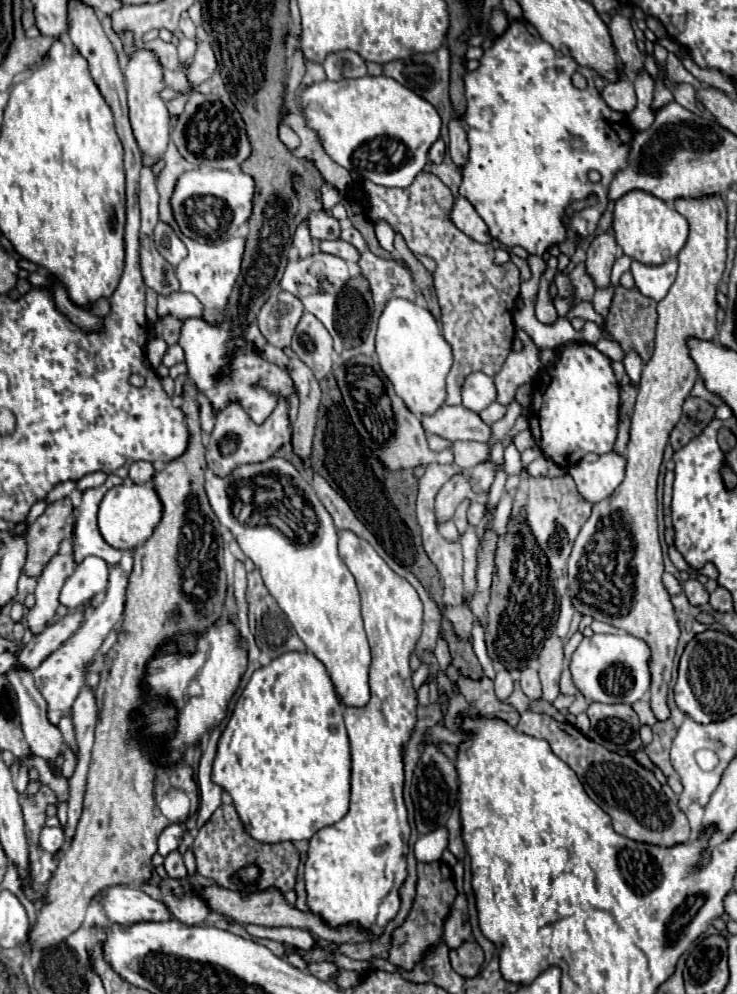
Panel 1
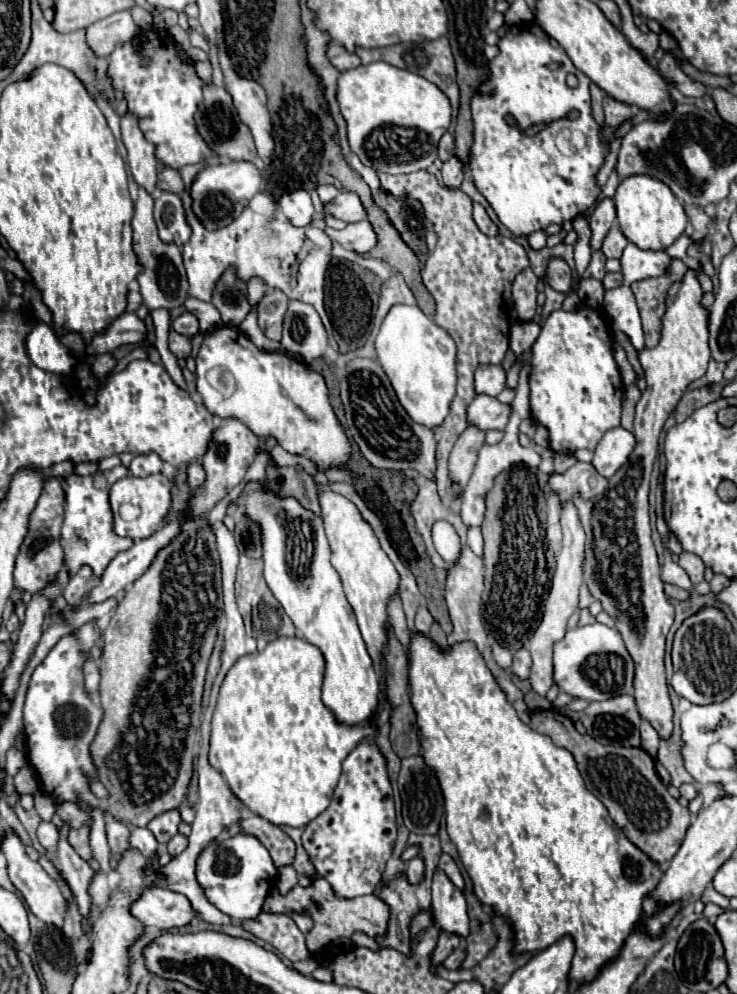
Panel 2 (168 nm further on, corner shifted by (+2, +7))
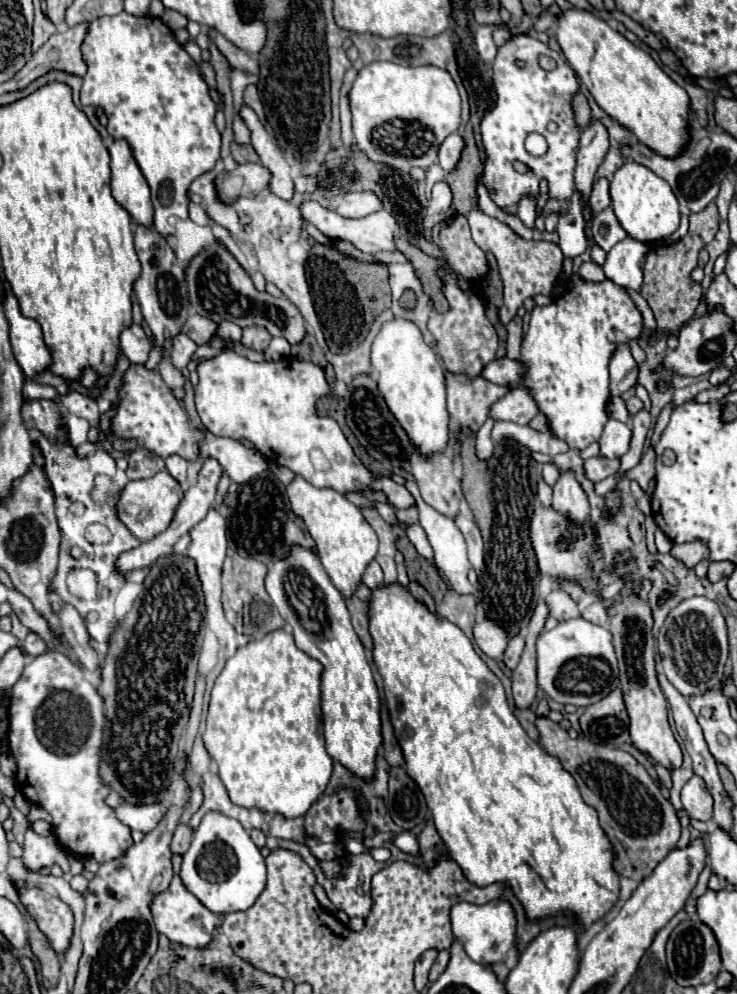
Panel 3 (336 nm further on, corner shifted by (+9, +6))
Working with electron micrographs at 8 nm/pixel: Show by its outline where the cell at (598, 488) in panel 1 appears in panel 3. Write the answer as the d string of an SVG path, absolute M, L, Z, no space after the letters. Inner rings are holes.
M608 420L600 436L600 454L606 458L620 458L628 452L632 432L624 422Z

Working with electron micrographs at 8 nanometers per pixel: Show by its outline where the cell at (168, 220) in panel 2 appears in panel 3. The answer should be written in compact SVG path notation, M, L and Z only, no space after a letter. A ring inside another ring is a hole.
M120 12L116 16L100 16L88 24L82 42L82 58L88 66L80 90L84 106L100 106L108 118L106 130L114 140L126 140L132 156L142 170L154 204L154 228L160 234L172 234L170 216L188 218L188 188L194 178L210 172L220 158L220 132L216 130L216 102L210 96L208 84L200 76L196 62L176 42L174 32L156 16L132 16Z

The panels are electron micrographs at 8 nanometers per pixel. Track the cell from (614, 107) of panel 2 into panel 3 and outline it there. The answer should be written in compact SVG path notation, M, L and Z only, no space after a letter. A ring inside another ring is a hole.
M594 122L580 136L580 148L578 148L576 172L574 172L574 184L576 184L576 192L582 196L582 214L586 222L592 220L588 198L596 178L596 168L604 160L606 152L608 152L608 132L600 122Z

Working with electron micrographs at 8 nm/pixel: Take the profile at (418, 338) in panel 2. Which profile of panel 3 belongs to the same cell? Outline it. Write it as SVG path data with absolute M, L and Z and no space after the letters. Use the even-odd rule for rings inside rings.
M408 320L386 322L372 344L372 368L378 374L378 390L390 412L400 422L410 442L422 456L444 452L450 438L450 414L446 408L444 368L436 352L426 344L416 324Z

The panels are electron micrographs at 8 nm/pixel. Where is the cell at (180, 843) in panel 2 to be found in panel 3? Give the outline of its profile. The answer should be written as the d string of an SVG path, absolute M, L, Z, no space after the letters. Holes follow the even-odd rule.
M180 824L174 832L174 838L172 838L172 852L174 854L184 854L186 848L190 846L190 840L192 840L192 828L188 824Z

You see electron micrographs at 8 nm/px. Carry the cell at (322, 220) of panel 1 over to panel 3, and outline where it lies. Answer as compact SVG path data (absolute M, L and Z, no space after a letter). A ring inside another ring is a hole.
M348 192L340 200L340 206L336 212L344 218L362 218L382 208L384 208L382 200L374 192Z

